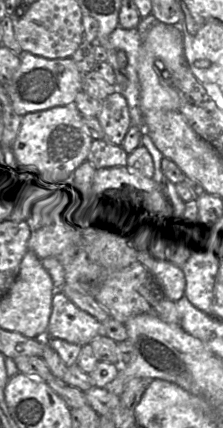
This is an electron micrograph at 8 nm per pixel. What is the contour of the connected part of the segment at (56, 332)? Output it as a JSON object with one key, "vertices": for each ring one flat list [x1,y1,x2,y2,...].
{"vertices":[[63,292,53,295,47,333,53,338,84,346,102,333,102,324,78,308]]}

